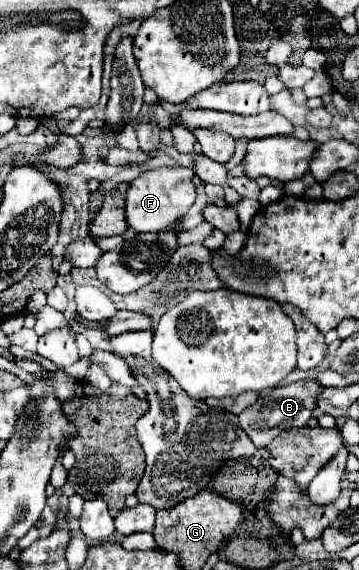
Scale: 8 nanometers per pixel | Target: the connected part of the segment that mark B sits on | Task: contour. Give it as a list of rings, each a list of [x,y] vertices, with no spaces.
[[[299,380],[299,382],[287,384],[287,386],[269,388],[265,392],[261,392],[259,402],[255,402],[251,408],[245,408],[239,414],[239,424],[241,424],[241,428],[247,432],[247,436],[251,438],[251,442],[257,448],[265,448],[265,446],[269,446],[269,442],[281,430],[307,426],[307,422],[313,418],[313,410],[317,406],[317,398],[319,398],[319,394],[323,390],[325,390],[325,386],[321,386],[317,380]]]

